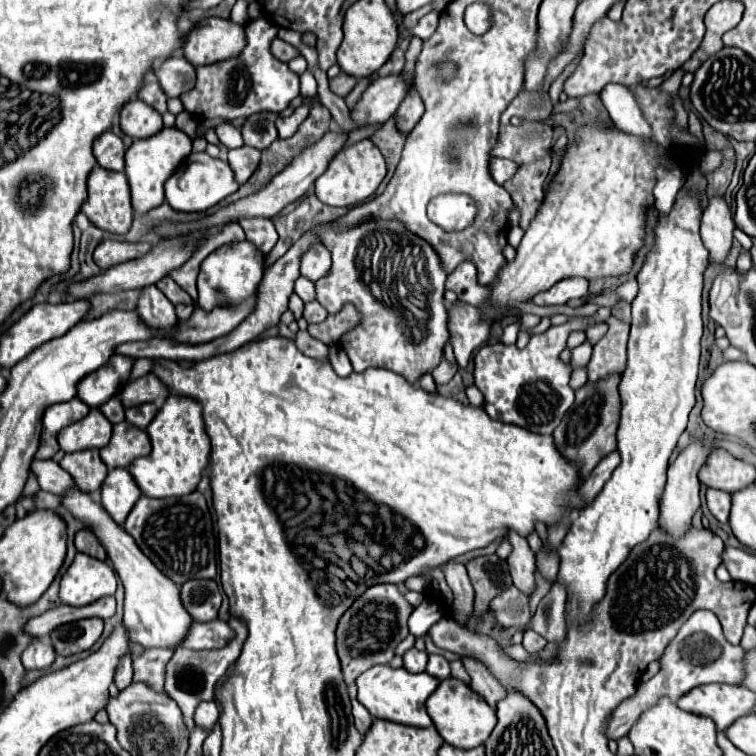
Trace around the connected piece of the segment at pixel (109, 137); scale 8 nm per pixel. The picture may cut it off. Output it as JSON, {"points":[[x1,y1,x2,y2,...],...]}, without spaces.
{"points":[[105,132,103,136,99,136,93,144,93,154,99,162,99,166,107,168,107,170,123,170,123,162,125,162,125,146,121,142,119,136,115,136,113,132]]}

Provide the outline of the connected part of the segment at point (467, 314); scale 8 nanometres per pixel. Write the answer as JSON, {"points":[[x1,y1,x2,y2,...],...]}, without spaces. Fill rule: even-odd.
{"points":[[455,304,449,310,449,342,453,346,455,358,461,368,467,366,471,352,481,346,491,330,489,322,481,320,481,314,475,306,471,304]]}

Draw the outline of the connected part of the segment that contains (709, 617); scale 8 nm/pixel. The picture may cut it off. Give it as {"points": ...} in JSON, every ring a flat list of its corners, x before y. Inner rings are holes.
{"points":[[697,610,681,626,679,634,673,638,671,646,663,654,659,674,653,676,649,682,639,684,637,692,629,696,625,702,621,702,621,706,617,706,617,710,609,720,607,736,619,740,621,736,629,734,633,722,637,722,637,718,653,704,657,704,657,700,661,698,669,698,671,702,677,702,681,696,685,696,689,690,697,686,711,682,723,682,733,686,733,684,741,684,743,678,745,678,745,650,725,640,717,616,713,616,709,610]]}

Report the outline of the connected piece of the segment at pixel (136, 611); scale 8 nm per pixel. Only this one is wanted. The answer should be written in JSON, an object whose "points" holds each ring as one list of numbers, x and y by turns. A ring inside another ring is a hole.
{"points":[[73,488,63,496,63,508,71,510,75,518,87,522,105,546,107,556,125,586,123,624,129,630,131,638,139,642,143,648,177,648,189,634,189,626,193,622,193,618,181,602,181,588,171,578,161,574,161,570,157,570,157,566,153,566,153,562,149,562,145,554,141,554,133,538,129,538,129,534,125,534,125,530,119,524,115,524,113,518,109,518,109,514,91,500,89,494]]}

